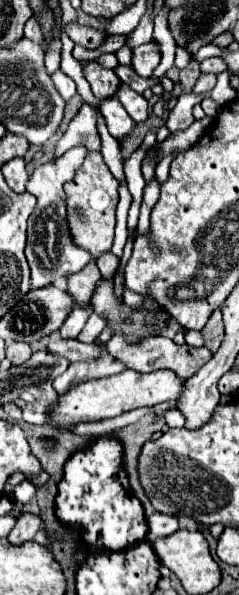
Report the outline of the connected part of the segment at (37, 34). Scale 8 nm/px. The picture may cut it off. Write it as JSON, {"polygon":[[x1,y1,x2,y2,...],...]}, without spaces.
{"polygon":[[33,16,27,24,25,24,25,38,29,38,29,40,33,40,33,42,37,42,37,44,43,44,45,40,45,36,43,36,43,30,41,30,41,24,39,24,39,20]]}

